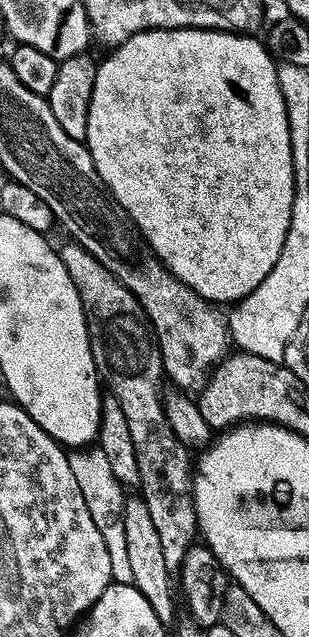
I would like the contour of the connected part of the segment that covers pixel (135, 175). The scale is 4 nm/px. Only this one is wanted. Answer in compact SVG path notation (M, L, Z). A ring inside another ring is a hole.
M149 29L145 33L137 33L131 39L127 39L121 45L116 46L110 52L113 54L105 62L102 63L101 61L96 66L97 74L94 77L94 89L91 91L89 114L87 115L87 135L85 136L84 144L87 146L91 159L99 171L101 181L107 183L107 187L113 192L113 198L131 215L131 219L136 223L137 230L141 232L145 244L153 248L153 252L165 264L166 269L178 281L182 281L187 287L191 287L196 291L202 299L214 303L222 303L221 301L236 303L242 301L248 293L255 291L255 287L259 287L259 283L263 283L263 279L267 279L271 267L275 267L275 263L279 259L279 251L283 251L283 239L287 239L287 231L291 223L293 156L291 155L291 135L289 134L289 124L287 123L287 107L283 103L283 91L279 91L279 79L277 78L278 62L275 60L272 52L262 42L261 46L253 37L256 36L227 33L219 29Z

